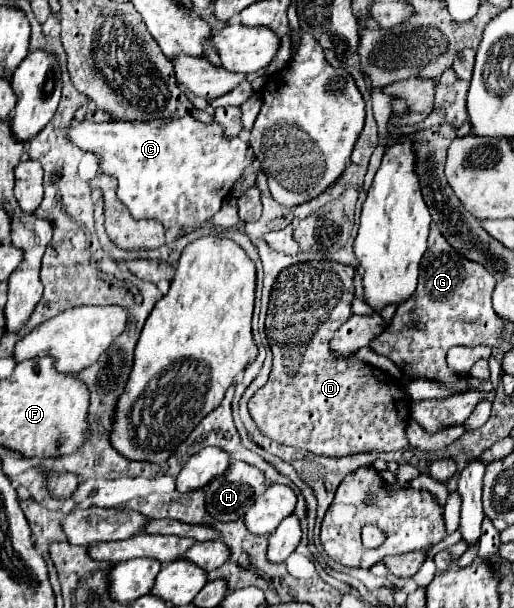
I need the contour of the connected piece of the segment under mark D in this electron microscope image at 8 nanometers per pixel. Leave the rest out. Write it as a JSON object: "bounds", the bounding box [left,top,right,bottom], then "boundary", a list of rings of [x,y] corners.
{"bounds":[250,260,410,458],"boundary":[[[310,260],[284,268],[270,292],[266,314],[266,338],[274,354],[274,366],[264,388],[250,400],[250,416],[266,434],[286,446],[310,450],[314,454],[342,458],[360,452],[394,452],[406,450],[406,424],[410,414],[410,396],[386,372],[362,362],[348,364],[346,360],[332,358],[328,342],[352,314],[350,302],[354,298],[354,268],[340,262]]]}

